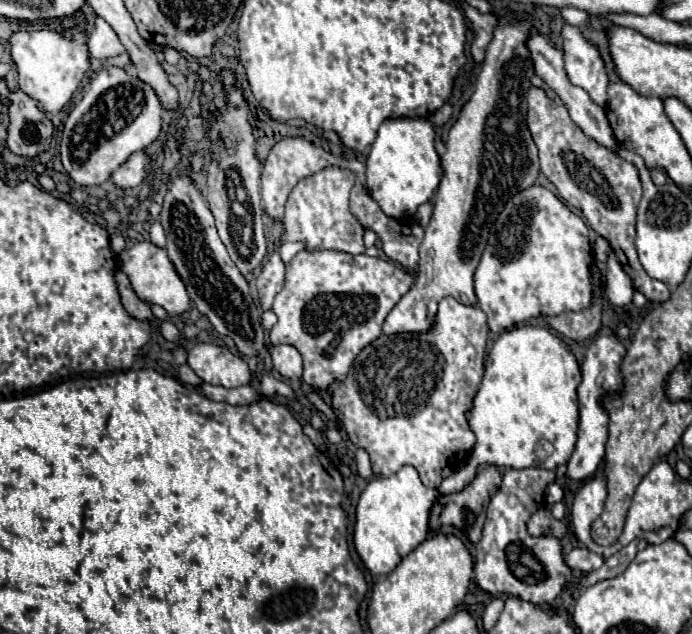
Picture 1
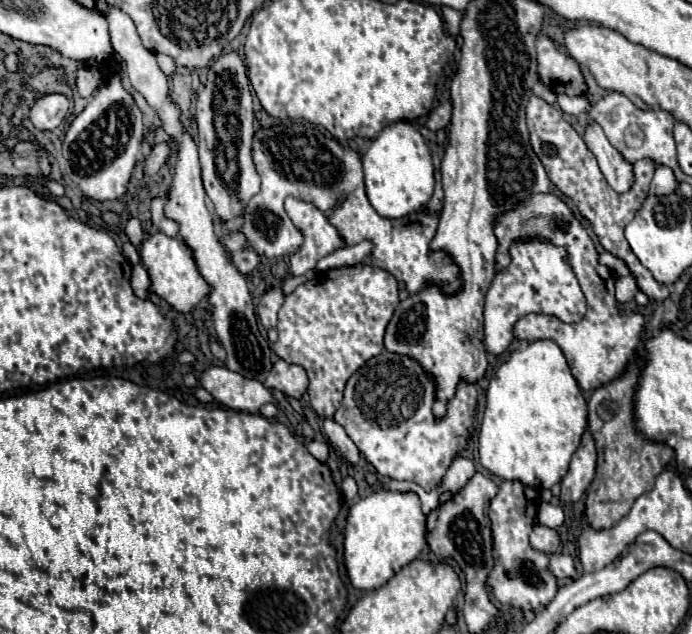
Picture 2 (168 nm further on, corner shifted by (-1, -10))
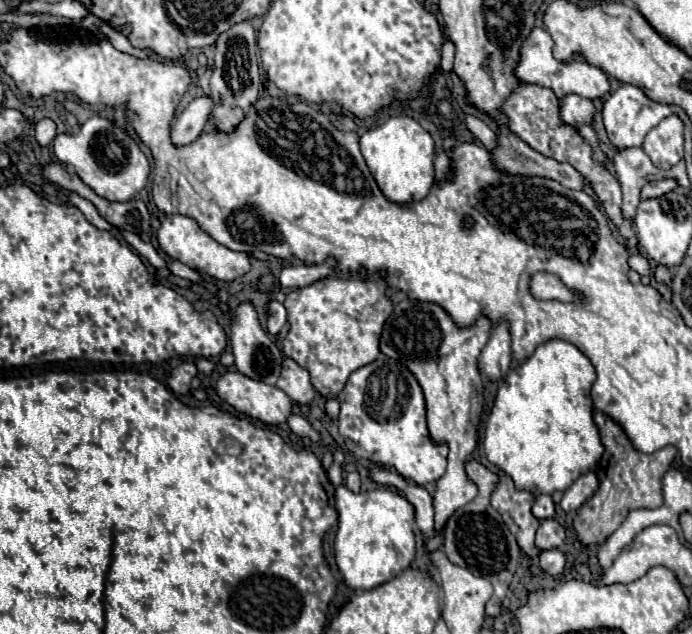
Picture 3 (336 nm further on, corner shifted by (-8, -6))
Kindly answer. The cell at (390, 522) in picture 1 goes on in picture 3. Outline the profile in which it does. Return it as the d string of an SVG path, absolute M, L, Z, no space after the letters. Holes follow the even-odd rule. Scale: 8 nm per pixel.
M346 486L336 488L338 532L334 538L336 566L352 590L372 590L400 576L416 554L414 508L400 494L387 487L370 492L350 492Z

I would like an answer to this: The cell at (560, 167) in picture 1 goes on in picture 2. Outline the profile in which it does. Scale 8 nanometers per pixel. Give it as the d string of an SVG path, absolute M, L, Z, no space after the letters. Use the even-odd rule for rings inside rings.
M533 96L529 100L527 106L527 126L529 126L529 134L531 134L531 146L535 150L535 154L539 156L539 160L543 162L543 168L549 176L549 180L561 190L563 196L571 198L571 202L575 204L575 208L579 210L579 214L589 220L593 232L597 234L601 246L611 252L613 256L621 258L629 270L633 272L637 286L643 294L647 294L647 298L651 302L663 302L669 298L669 288L659 284L651 272L637 260L637 256L633 254L629 242L625 240L625 226L635 218L635 212L641 208L643 200L647 198L649 192L649 182L653 178L655 166L653 162L635 162L633 166L633 186L629 192L619 194L615 192L605 176L601 174L597 160L593 158L593 154L589 152L589 148L585 146L585 142L581 140L581 136L575 132L575 128L563 118L563 112L555 106L555 104L547 104L545 100Z

